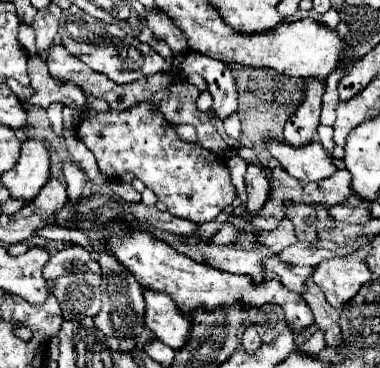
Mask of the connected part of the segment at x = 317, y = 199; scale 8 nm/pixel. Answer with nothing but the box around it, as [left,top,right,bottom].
[258,168,354,222]

